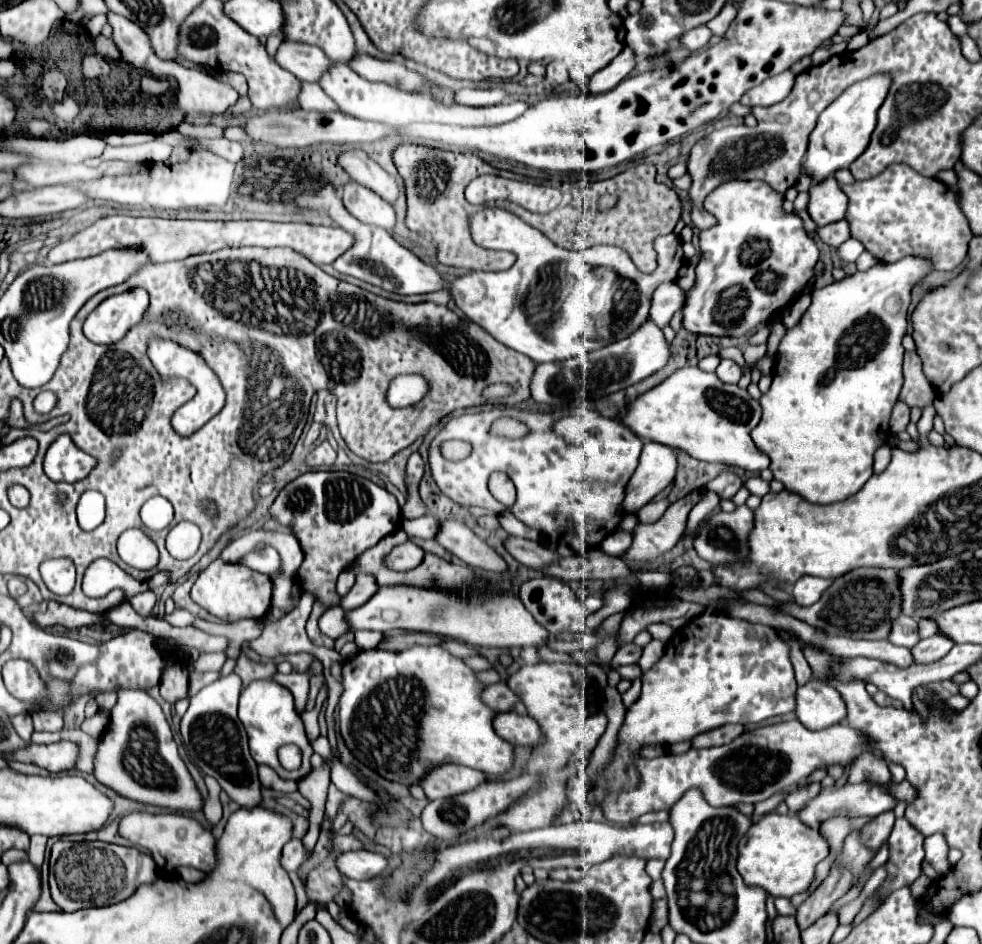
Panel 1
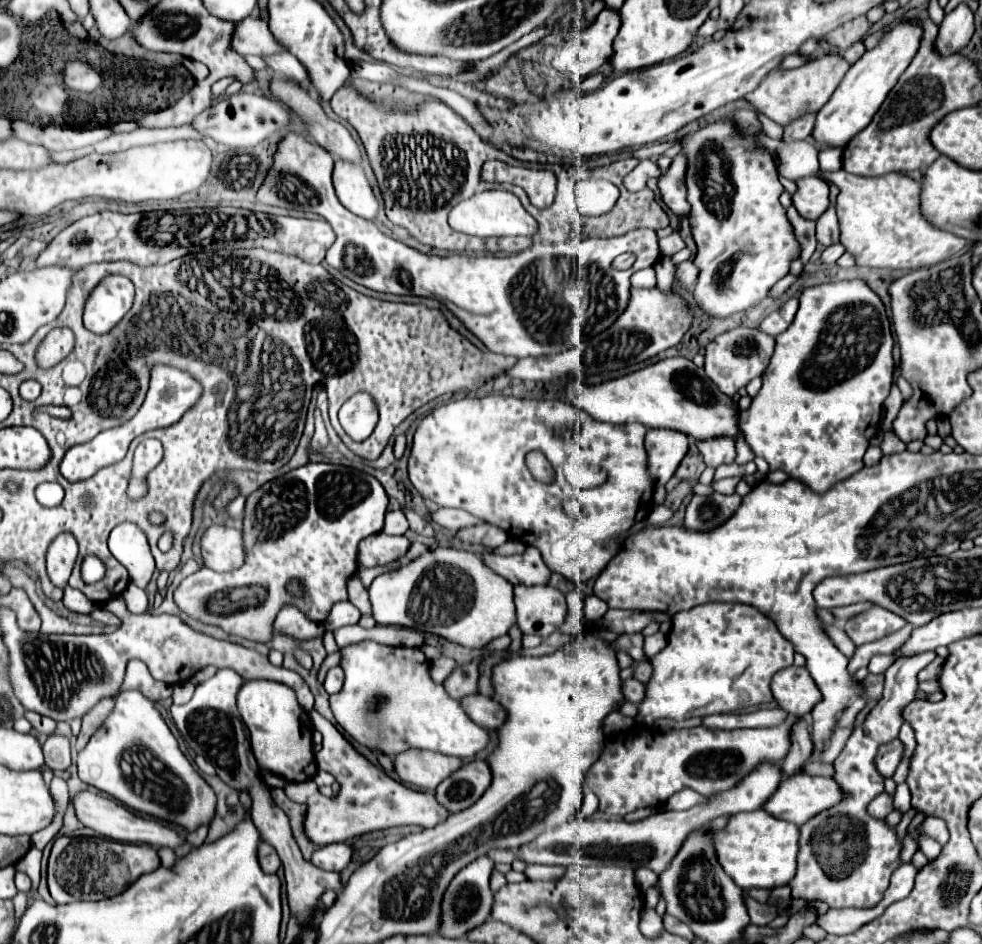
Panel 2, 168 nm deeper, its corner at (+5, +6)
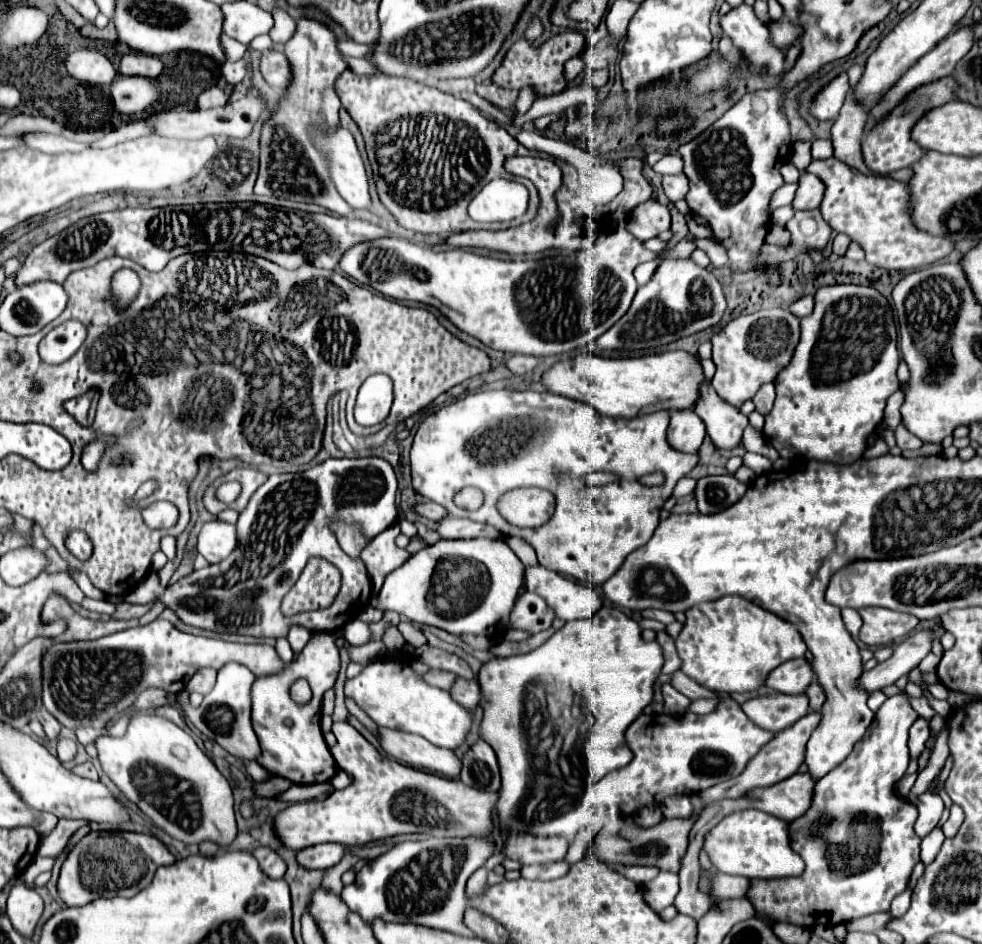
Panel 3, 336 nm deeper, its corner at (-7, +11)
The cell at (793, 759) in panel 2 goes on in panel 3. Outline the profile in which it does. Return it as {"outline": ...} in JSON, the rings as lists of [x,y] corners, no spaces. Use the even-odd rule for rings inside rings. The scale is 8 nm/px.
{"outline":[[[811,683],[809,689],[807,689],[807,697],[809,697],[809,709],[815,713],[821,709],[823,701],[825,701],[825,693],[823,689],[817,685],[817,683]]]}

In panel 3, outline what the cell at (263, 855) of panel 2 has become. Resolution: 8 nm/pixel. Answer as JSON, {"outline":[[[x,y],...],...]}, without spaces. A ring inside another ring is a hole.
{"outline":[[[257,847],[253,851],[253,855],[257,857],[263,873],[267,873],[271,879],[281,879],[285,875],[285,861],[281,859],[279,853],[275,853],[271,847]]]}

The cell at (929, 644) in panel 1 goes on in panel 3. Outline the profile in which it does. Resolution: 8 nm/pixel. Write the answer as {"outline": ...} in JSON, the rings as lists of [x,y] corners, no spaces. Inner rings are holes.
{"outline":[[[905,691],[889,697],[875,713],[867,733],[855,743],[851,755],[819,779],[811,809],[791,823],[791,847],[805,861],[805,871],[799,877],[753,879],[747,897],[755,905],[759,917],[801,925],[801,915],[815,915],[815,923],[837,925],[863,915],[889,911],[893,897],[903,893],[915,863],[919,863],[921,839],[913,831],[917,807],[895,793],[895,783],[905,775],[909,765],[907,729],[915,723],[915,717],[919,715]]]}

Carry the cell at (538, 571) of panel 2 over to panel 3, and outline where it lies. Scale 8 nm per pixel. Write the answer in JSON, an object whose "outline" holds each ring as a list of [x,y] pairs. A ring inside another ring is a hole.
{"outline":[[[539,563],[525,567],[525,587],[545,597],[555,609],[555,615],[565,621],[589,619],[603,605],[591,587],[571,581]]]}

